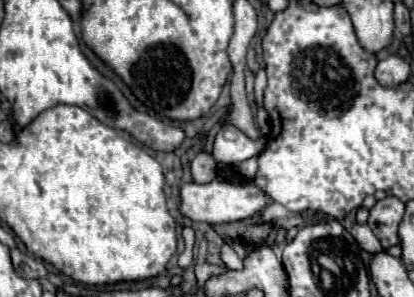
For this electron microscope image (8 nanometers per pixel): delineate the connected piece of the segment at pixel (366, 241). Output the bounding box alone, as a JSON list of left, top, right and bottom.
[351,225,381,253]

